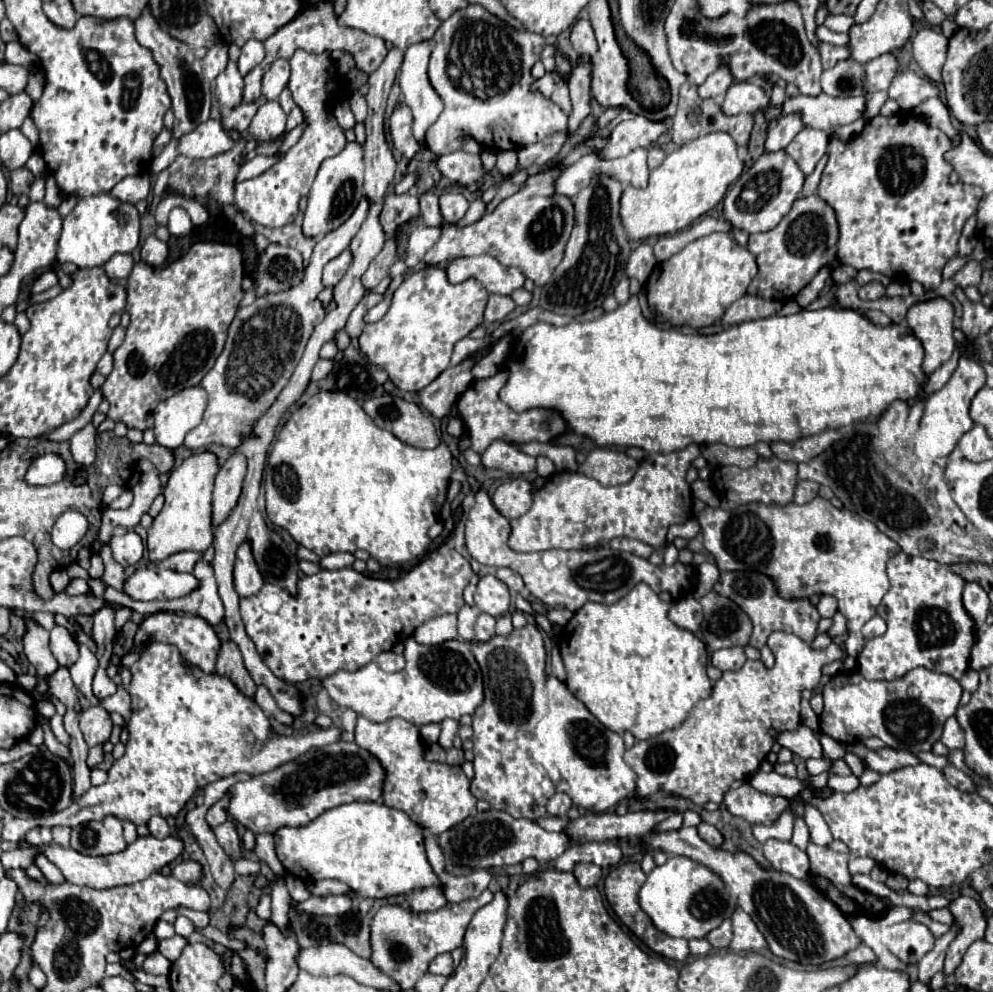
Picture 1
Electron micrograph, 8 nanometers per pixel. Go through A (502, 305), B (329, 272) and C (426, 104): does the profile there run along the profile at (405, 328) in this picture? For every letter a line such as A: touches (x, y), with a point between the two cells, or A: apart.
A: touches (484, 309)
B: apart
C: apart

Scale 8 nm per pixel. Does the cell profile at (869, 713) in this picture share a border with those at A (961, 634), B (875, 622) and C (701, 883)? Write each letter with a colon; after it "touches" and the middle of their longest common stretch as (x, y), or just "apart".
A: touches (907, 672)
B: apart
C: apart

